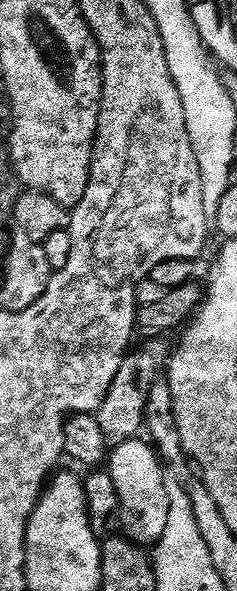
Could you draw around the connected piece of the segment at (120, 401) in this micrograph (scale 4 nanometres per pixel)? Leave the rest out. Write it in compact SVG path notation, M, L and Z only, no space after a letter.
M163 338L148 339L139 349L136 347L123 357L121 366L117 370L117 378L113 378L109 394L105 394L105 402L101 402L99 411L94 413L107 446L134 440L144 431L143 410L147 405L147 395L151 385L156 381L155 374L162 373L169 360L169 348L167 352L166 342L167 340Z

